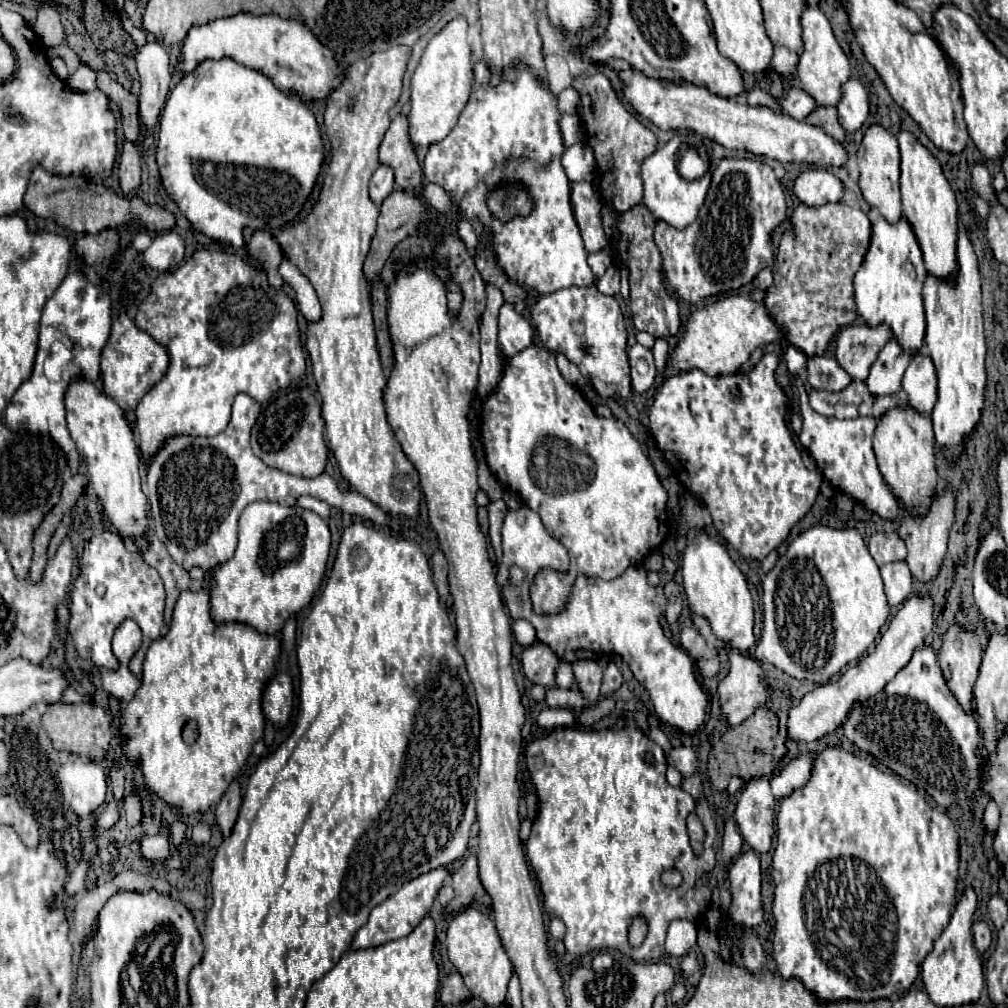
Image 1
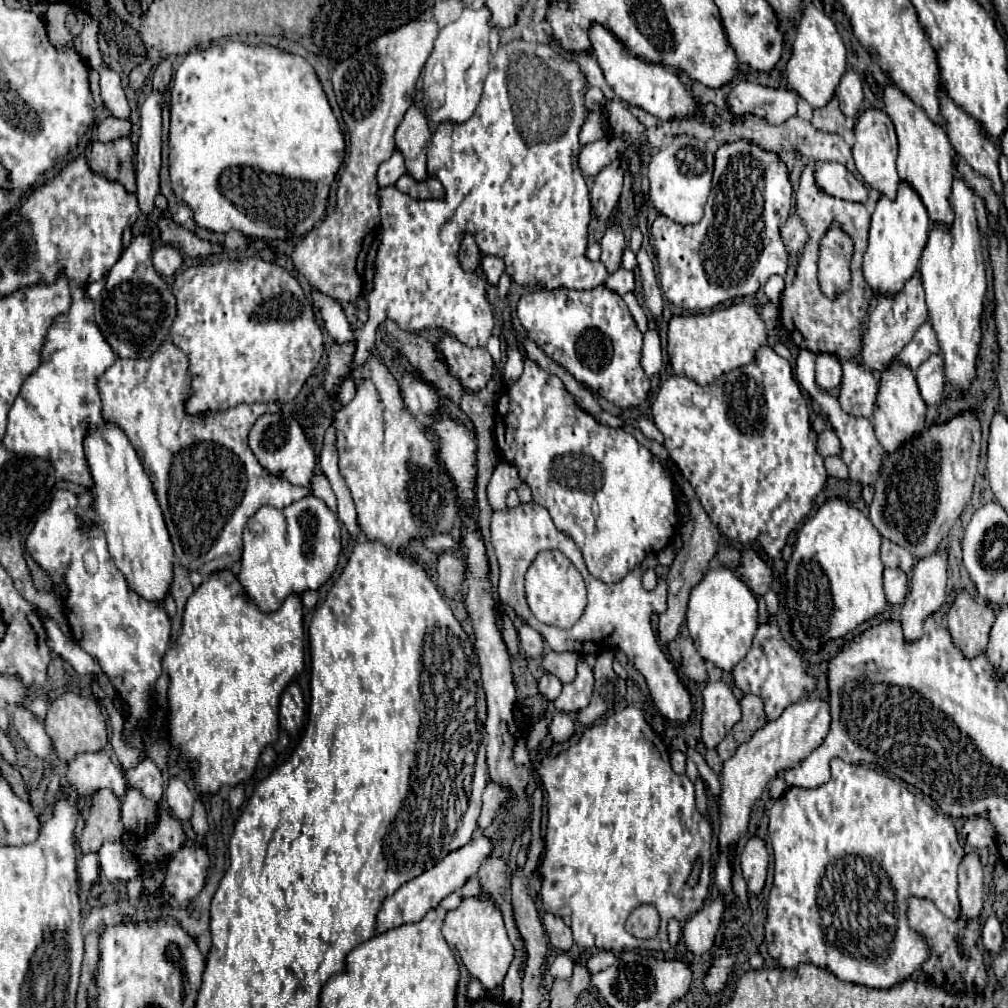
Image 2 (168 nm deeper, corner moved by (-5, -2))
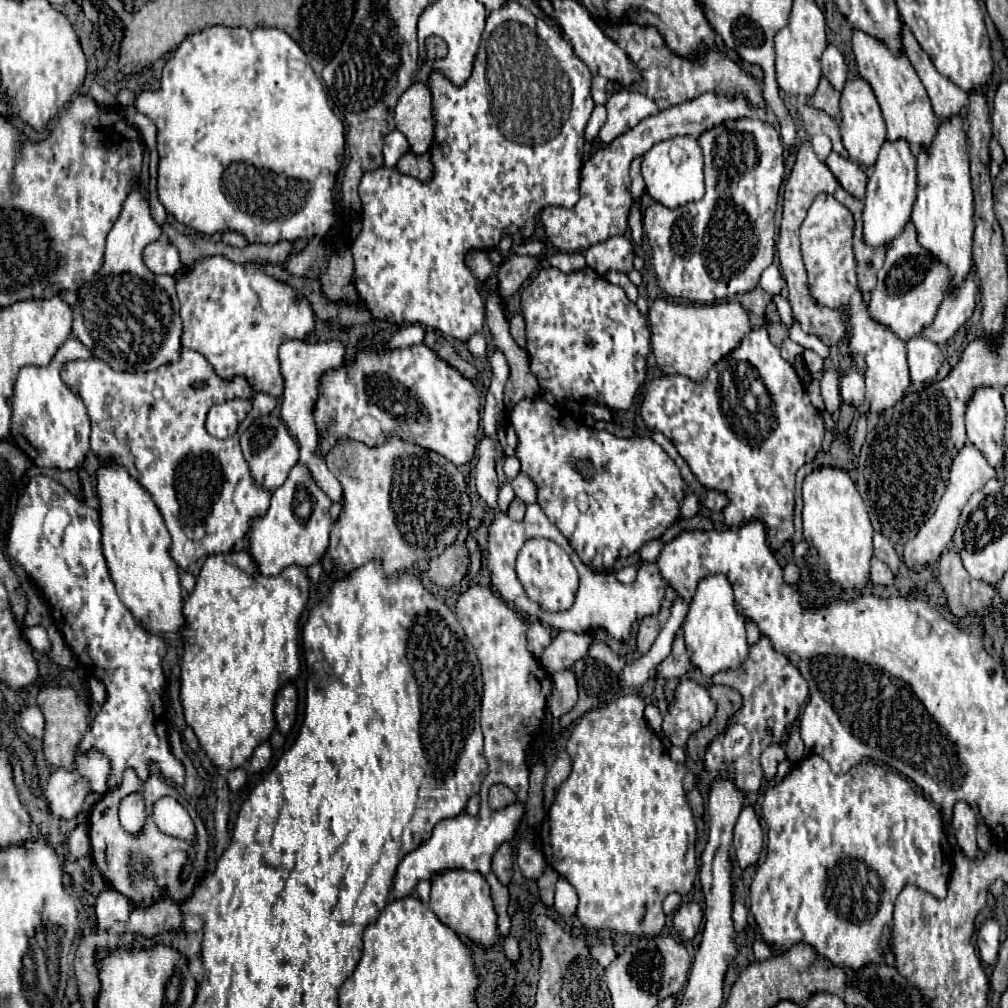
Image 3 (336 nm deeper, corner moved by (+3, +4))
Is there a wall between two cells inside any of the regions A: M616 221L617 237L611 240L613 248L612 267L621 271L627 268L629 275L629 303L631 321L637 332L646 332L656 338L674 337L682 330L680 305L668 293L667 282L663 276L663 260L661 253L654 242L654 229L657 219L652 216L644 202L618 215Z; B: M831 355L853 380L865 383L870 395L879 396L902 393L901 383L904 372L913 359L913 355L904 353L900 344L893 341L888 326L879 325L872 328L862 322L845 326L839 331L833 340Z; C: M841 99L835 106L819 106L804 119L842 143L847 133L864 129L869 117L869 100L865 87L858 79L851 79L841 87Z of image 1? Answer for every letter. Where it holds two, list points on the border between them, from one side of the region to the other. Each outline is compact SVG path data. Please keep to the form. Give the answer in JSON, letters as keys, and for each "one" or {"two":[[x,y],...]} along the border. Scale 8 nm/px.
{"A":"one","B":{"two":[[892,340],[877,353],[863,381]]},"C":{"two":[[835,106],[839,125],[847,132]]}}

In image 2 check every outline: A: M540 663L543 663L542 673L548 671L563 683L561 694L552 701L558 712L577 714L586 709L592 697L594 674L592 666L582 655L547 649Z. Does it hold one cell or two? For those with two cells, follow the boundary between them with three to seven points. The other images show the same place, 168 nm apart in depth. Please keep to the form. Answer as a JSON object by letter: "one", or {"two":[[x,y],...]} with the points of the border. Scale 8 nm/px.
{"A":{"two":[[582,657],[577,662],[573,679],[563,684]]}}

